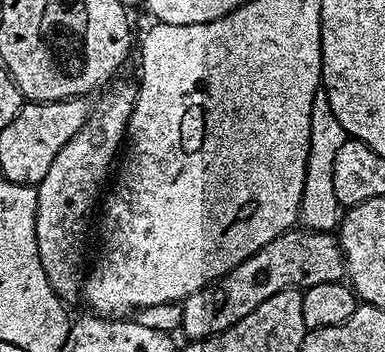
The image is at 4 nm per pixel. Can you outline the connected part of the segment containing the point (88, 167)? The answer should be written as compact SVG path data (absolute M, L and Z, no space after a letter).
M117 80L112 88L91 110L88 121L58 151L57 158L46 171L46 176L36 186L35 238L38 242L39 263L46 279L65 304L71 305L83 292L84 253L82 241L88 217L96 203L104 179L118 147L123 146L129 117L136 104L138 87L132 82Z

